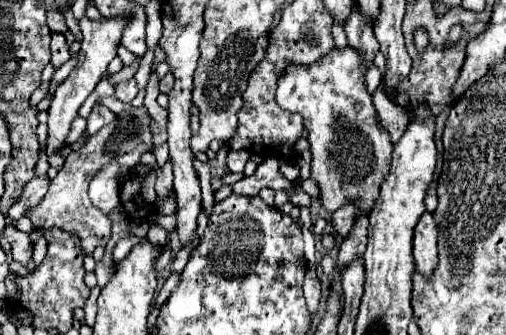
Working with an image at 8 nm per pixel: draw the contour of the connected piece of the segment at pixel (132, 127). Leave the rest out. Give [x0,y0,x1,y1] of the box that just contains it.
[26,107,152,255]

